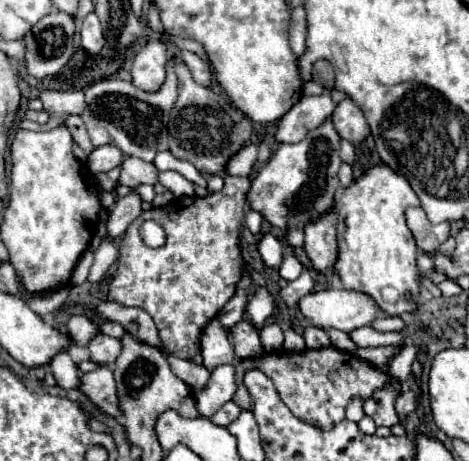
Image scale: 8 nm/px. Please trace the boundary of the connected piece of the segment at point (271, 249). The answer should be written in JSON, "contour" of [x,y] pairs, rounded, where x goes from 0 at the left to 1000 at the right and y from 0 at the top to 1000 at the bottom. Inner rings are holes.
{"contour":[[[563,508],[550,521],[550,547],[571,581],[593,581],[601,573],[606,542],[601,542],[601,529],[580,508]]]}

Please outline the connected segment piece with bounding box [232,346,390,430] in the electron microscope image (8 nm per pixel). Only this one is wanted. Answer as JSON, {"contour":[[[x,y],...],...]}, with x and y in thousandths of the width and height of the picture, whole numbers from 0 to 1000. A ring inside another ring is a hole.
{"contour":[[[712,751],[678,755],[678,759],[652,755],[644,764],[614,764],[614,759],[563,764],[554,777],[525,777],[503,790],[507,846],[503,846],[503,868],[495,872],[512,881],[512,889],[537,889],[537,863],[516,833],[516,816],[533,798],[554,798],[563,811],[571,811],[584,824],[597,863],[631,907],[687,933],[704,933],[708,924],[733,911],[738,881],[751,863],[785,868],[802,846],[819,842],[832,824],[823,807],[810,807],[802,794],[785,790],[759,768],[721,759]]]}

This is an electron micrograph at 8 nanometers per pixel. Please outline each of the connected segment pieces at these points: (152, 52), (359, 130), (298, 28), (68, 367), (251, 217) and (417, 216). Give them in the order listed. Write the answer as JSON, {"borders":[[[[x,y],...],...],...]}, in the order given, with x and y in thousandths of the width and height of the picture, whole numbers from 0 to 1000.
{"borders":[[[[337,87],[337,91],[316,91],[286,126],[281,134],[281,182],[307,200],[333,200],[345,191],[350,174],[354,174],[354,100]]],[[[733,213],[716,230],[716,239],[708,243],[708,265],[712,265],[712,278],[725,291],[725,299],[733,299],[751,312],[772,308],[785,295],[785,269],[780,269],[776,243],[746,213]]],[[[640,17],[640,26],[623,30],[623,48],[618,48],[618,100],[627,108],[631,121],[640,121],[648,113],[648,91],[652,91],[652,30]]],[[[124,764],[107,781],[107,803],[132,842],[162,842],[171,833],[171,803],[154,785],[154,777],[141,764]]],[[[529,456],[525,460],[525,495],[537,503],[537,508],[550,508],[554,503],[554,490],[559,490],[559,469],[542,456]]],[[[870,451],[866,482],[887,521],[887,534],[908,551],[925,551],[938,538],[938,529],[951,525],[951,516],[959,512],[959,486],[917,486],[900,451]]]]}

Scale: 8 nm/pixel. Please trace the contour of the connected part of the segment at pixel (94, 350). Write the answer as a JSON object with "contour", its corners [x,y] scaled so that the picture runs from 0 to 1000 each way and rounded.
{"contour":[[[209,725],[192,738],[188,746],[192,759],[192,781],[213,790],[213,794],[239,794],[256,768],[256,738],[235,733],[222,725]]]}

